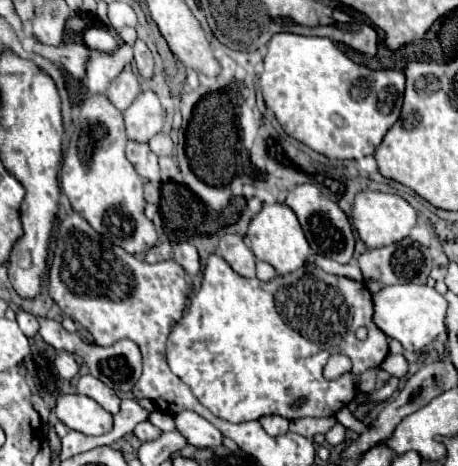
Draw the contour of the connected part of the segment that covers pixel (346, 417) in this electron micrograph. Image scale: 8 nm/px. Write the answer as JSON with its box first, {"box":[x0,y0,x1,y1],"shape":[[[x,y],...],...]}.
{"box":[335,407,369,434],"shape":[[[347,407],[341,408],[335,414],[337,421],[340,422],[347,429],[353,430],[358,434],[361,434],[369,428],[361,421],[357,420],[351,413],[351,411]]]}

